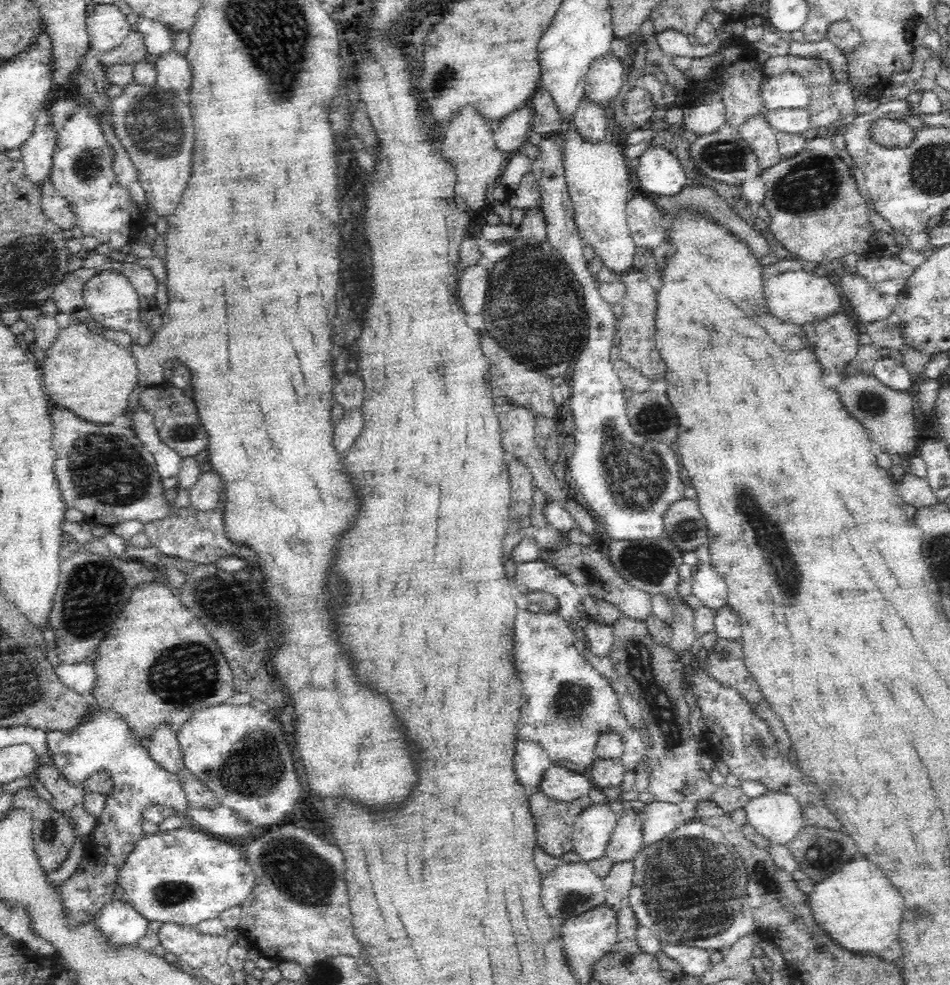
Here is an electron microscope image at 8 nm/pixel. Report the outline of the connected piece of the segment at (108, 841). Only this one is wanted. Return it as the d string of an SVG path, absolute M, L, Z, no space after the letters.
M99 710L73 732L49 731L47 739L53 765L58 767L72 785L81 785L96 769L110 771L114 781L114 788L108 793L106 808L99 816L95 840L84 846L83 858L78 868L60 886L70 925L77 925L96 915L99 908L113 896L119 866L144 834L141 808L148 803L168 805L172 810L182 813L188 811L188 815L200 825L202 832L222 841L243 838L249 834L247 822L240 820L229 808L218 806L214 810L202 810L190 806L177 775L169 774L150 758L147 749L141 745L140 738L131 734L126 723L115 712Z

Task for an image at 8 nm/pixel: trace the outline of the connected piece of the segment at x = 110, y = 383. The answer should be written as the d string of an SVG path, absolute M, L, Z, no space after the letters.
M73 320L67 328L59 330L56 340L45 352L46 358L40 368L41 380L44 380L44 388L50 400L54 400L54 404L70 408L78 418L96 424L110 424L116 416L126 412L128 398L139 385L137 360L129 347L120 346L103 336L98 336L83 321Z

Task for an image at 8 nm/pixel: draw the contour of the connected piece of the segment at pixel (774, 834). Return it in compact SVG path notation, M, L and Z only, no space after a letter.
M768 791L744 807L746 818L758 834L770 843L787 845L805 825L798 798L780 791Z

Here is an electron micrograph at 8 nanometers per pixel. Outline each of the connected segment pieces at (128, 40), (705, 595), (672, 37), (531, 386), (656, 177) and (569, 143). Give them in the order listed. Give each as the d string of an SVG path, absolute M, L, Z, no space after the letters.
M135 26L127 32L126 38L120 43L120 46L114 50L99 54L103 68L114 63L128 63L133 65L135 62L144 60L147 55L146 41L144 34Z
M699 563L694 568L691 581L692 593L702 605L716 610L728 603L728 586L710 563Z
M674 29L663 30L655 34L659 47L668 57L690 57L691 59L706 58L716 50L716 46L699 44L694 46L688 41L687 35Z
M478 330L478 336L480 336L482 352L486 354L486 358L490 362L490 366L486 370L486 376L484 376L486 384L490 386L490 394L494 397L504 396L508 403L528 407L534 413L534 416L540 413L540 415L550 415L552 418L561 419L558 416L560 408L553 403L551 395L554 386L552 383L553 378L550 378L541 370L530 368L530 366L516 360L516 358L510 358L510 354L486 330L482 330L482 332Z
M652 146L638 159L635 184L645 193L676 196L689 182L678 158L666 148Z
M540 88L532 96L534 130L542 140L558 143L563 164L563 174L569 188L569 197L575 209L575 220L582 237L583 246L594 248L596 256L600 257L603 266L622 274L633 264L634 252L637 248L627 226L625 208L636 190L630 181L629 159L625 156L624 144L593 142L587 140L574 125L574 120L564 119L561 109L554 101L550 92Z

